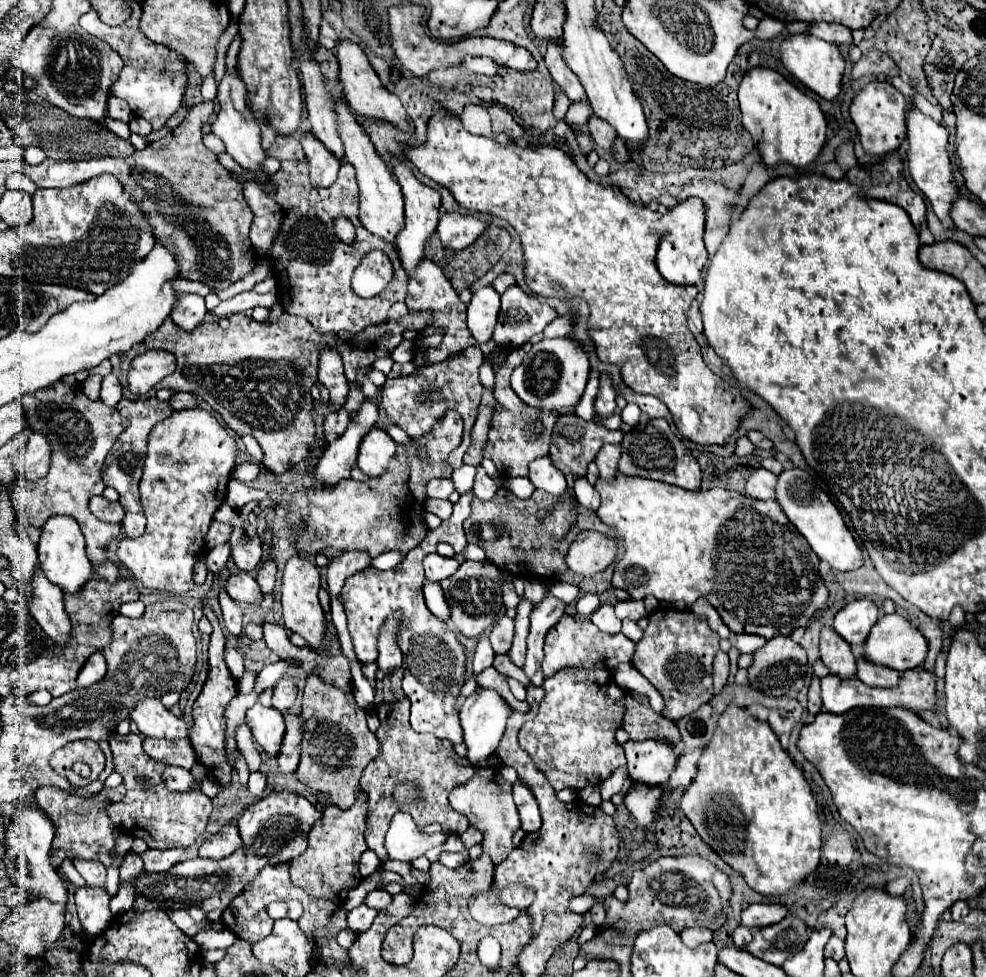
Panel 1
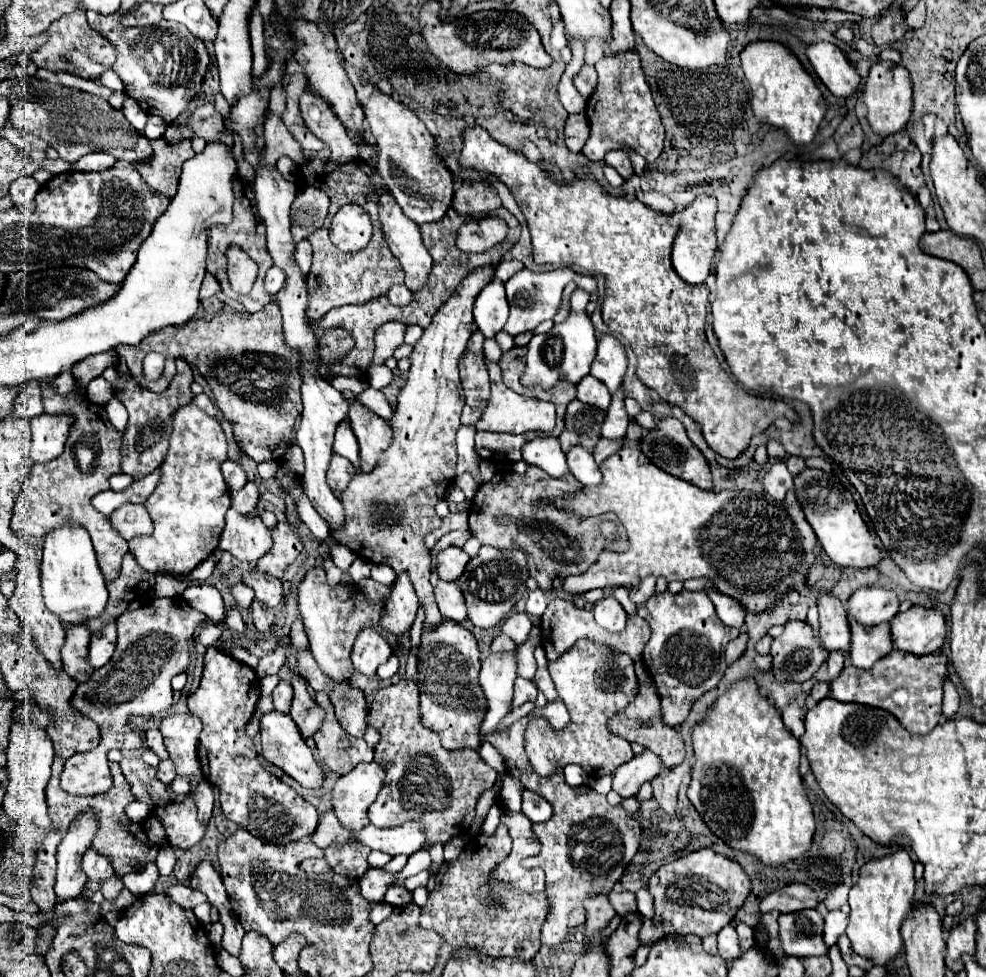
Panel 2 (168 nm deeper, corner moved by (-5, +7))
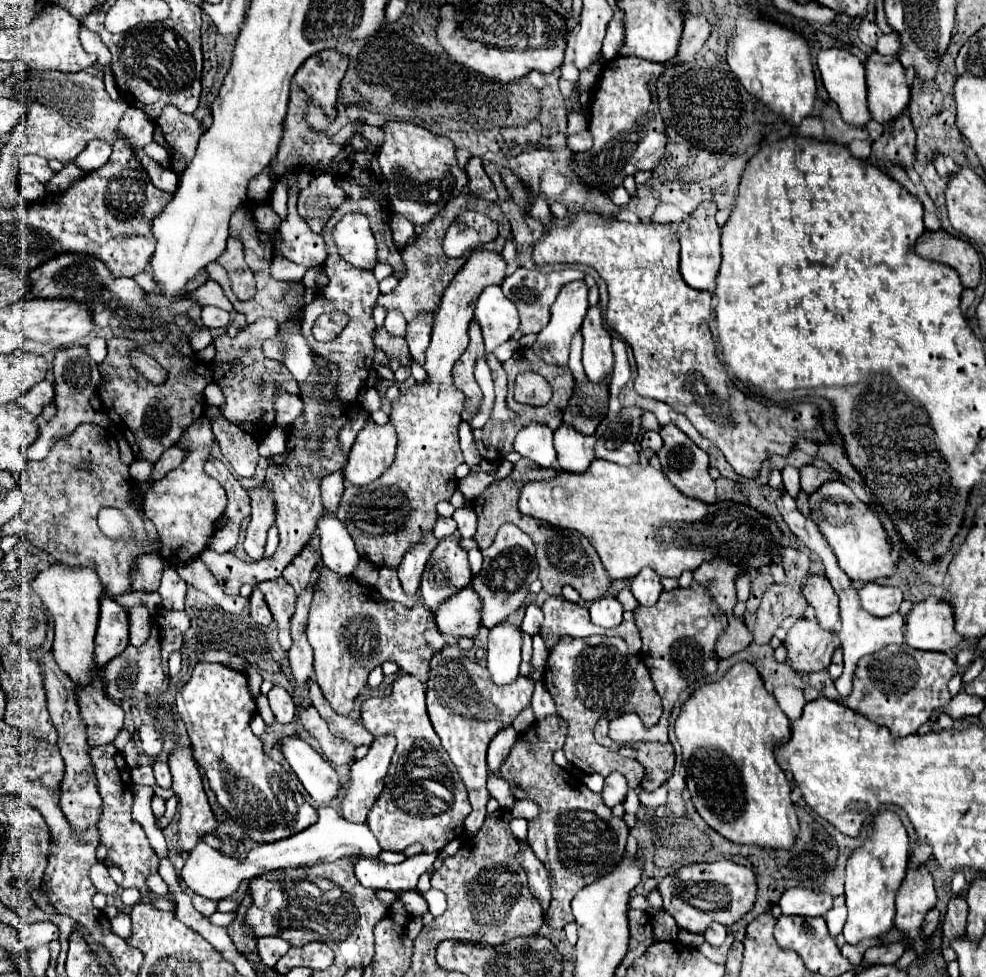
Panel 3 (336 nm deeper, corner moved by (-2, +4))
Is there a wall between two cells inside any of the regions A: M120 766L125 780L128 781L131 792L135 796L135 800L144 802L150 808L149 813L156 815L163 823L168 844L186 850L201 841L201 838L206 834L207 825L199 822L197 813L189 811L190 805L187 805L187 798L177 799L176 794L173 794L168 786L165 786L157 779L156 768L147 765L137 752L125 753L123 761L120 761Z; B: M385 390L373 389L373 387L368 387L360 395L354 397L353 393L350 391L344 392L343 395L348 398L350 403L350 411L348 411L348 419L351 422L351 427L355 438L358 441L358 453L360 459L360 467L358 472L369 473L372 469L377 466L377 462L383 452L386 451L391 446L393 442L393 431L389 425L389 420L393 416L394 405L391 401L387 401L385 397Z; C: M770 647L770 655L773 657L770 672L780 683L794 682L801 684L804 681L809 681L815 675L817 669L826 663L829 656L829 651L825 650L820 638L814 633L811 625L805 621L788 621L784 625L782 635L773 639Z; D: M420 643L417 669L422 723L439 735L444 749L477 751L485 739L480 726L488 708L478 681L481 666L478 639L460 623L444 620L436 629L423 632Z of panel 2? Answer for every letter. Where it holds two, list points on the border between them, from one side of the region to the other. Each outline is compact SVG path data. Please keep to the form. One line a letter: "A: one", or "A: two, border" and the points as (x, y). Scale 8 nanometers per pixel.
A: one
B: two, border (355, 397), (359, 403), (381, 416), (387, 422)
C: one
D: one

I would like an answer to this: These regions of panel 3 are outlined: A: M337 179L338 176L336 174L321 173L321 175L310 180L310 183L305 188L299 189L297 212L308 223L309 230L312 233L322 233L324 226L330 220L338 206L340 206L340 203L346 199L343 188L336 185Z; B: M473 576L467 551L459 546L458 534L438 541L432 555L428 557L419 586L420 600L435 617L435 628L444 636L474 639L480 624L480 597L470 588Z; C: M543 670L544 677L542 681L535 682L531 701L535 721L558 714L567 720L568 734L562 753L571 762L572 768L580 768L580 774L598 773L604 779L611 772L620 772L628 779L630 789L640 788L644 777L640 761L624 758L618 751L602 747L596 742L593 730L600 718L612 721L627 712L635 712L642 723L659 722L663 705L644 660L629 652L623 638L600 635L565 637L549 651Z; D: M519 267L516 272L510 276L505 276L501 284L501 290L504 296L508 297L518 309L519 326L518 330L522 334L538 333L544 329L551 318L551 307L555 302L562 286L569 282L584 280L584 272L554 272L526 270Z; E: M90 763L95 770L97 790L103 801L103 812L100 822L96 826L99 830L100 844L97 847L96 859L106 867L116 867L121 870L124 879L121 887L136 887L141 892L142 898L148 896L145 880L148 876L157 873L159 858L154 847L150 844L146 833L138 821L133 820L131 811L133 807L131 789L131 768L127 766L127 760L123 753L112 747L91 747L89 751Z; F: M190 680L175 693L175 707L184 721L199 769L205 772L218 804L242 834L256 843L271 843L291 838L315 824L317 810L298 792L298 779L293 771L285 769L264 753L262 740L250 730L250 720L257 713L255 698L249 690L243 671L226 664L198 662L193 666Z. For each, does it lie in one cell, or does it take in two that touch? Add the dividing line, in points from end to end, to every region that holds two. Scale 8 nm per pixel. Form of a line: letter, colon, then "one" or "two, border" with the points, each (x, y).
A: one
B: two, border (468, 585), (450, 594), (432, 612)
C: two, border (541, 681), (550, 694), (558, 713)
D: one
E: one
F: one

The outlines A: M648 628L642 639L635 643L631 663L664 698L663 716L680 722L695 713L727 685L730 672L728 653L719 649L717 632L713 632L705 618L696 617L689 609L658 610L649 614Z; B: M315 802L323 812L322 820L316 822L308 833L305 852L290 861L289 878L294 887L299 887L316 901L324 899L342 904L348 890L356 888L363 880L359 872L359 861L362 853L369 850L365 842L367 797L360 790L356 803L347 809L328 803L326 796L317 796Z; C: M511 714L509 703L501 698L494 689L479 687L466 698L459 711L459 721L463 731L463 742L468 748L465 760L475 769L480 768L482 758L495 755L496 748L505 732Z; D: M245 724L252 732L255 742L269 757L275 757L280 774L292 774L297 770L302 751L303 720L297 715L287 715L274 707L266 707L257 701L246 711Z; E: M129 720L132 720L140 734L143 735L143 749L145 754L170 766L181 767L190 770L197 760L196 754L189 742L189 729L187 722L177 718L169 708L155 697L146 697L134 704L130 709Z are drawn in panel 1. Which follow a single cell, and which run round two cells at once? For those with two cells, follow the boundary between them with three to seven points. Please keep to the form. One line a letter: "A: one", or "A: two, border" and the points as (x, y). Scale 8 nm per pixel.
A: two, border (718, 648), (712, 659), (710, 674), (712, 693), (714, 695)
B: one
C: one
D: two, border (285, 714), (283, 735), (276, 756)
E: two, border (143, 737), (165, 738), (187, 738)

